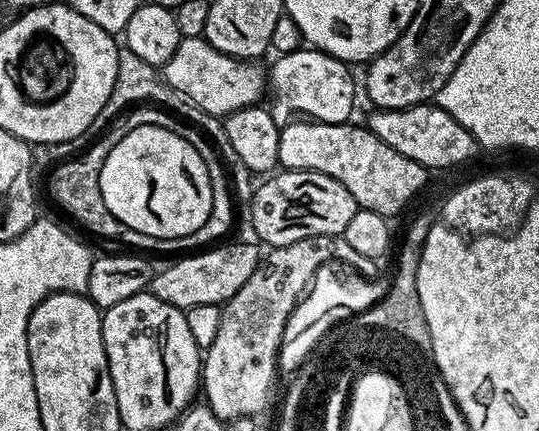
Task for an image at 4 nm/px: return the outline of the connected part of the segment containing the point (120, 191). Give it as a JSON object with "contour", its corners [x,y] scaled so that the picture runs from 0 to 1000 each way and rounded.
{"contour":[[[252,290],[232,318],[217,316],[212,350],[189,378],[186,441],[200,487],[269,555],[353,545],[393,487],[390,406],[369,343],[304,290]]]}

